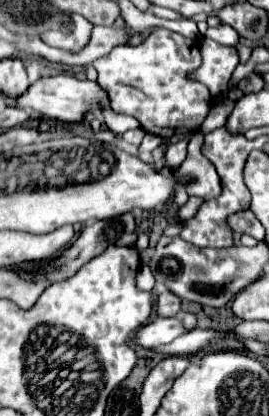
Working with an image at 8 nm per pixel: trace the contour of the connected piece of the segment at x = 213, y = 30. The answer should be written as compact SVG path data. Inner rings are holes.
M220 24L217 27L209 27L204 37L228 46L234 46L239 42L238 33L227 24Z

